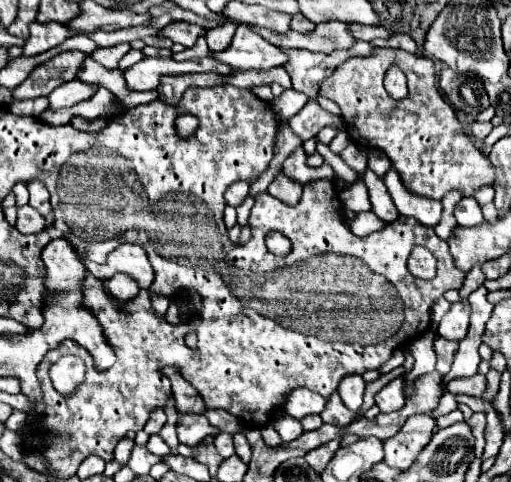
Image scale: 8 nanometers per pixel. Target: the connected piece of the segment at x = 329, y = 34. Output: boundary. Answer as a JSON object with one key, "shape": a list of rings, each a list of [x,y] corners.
{"shape":[[[321,22],[319,26],[315,26],[313,32],[287,32],[285,36],[277,36],[275,32],[269,32],[265,28],[253,28],[255,32],[259,32],[267,42],[281,46],[281,48],[305,48],[311,52],[323,52],[329,54],[333,50],[345,50],[351,48],[357,40],[351,34],[349,26],[343,22]]]}

